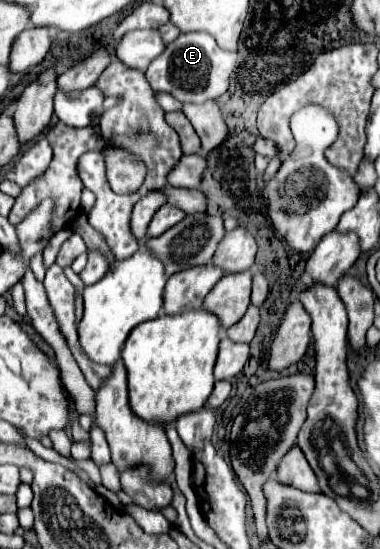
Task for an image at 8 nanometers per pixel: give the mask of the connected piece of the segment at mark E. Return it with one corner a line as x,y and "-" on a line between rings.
187,32
167,44
165,52
149,64
145,76
153,90
167,92
179,102
205,102
225,94
237,66
237,52
221,50
207,32

